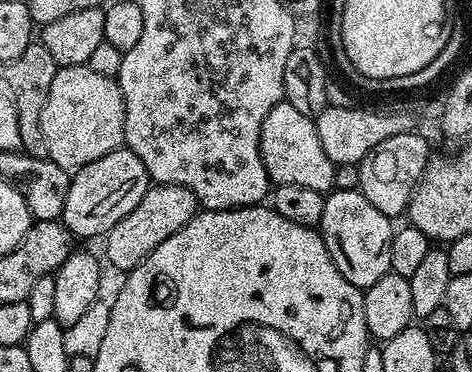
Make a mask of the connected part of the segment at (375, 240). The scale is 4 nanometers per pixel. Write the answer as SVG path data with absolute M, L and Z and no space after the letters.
M336 189L324 197L319 231L339 274L362 290L375 286L391 268L391 244L395 233L394 221L385 216L358 189Z

